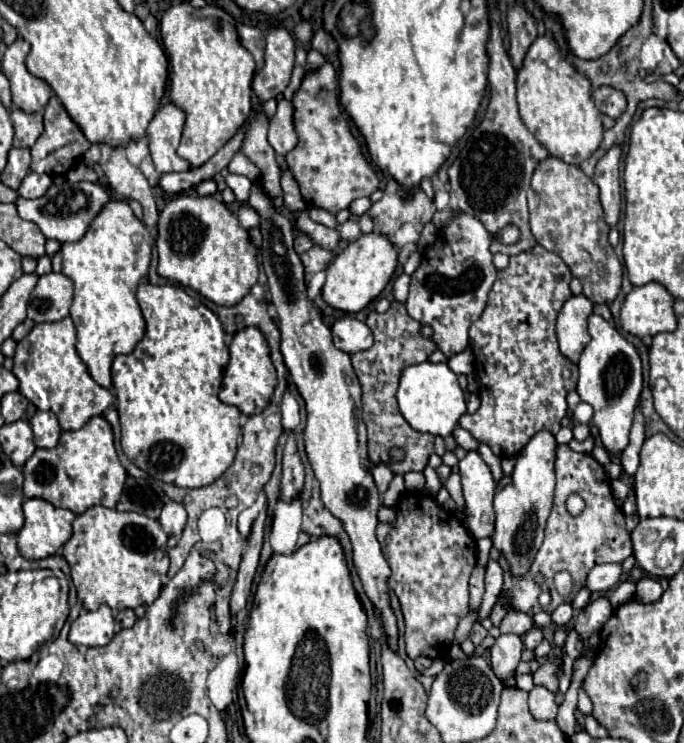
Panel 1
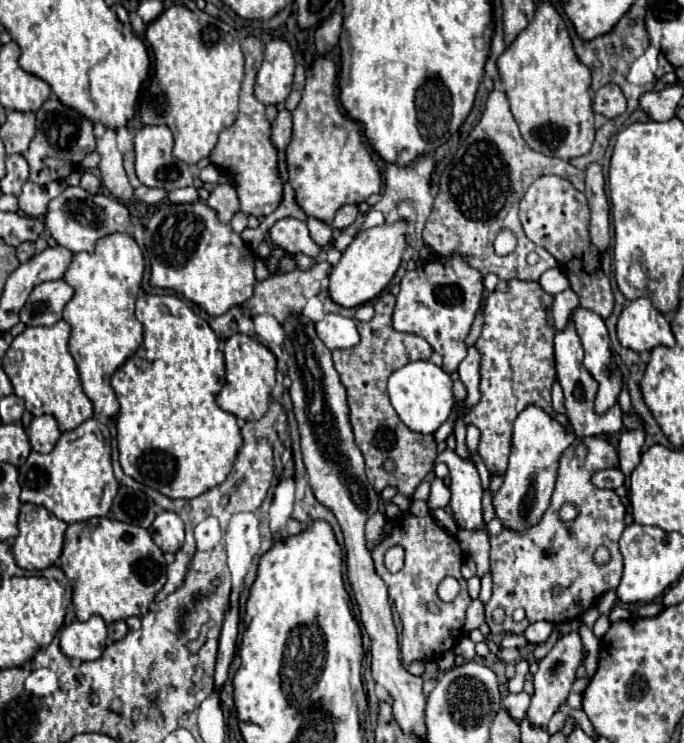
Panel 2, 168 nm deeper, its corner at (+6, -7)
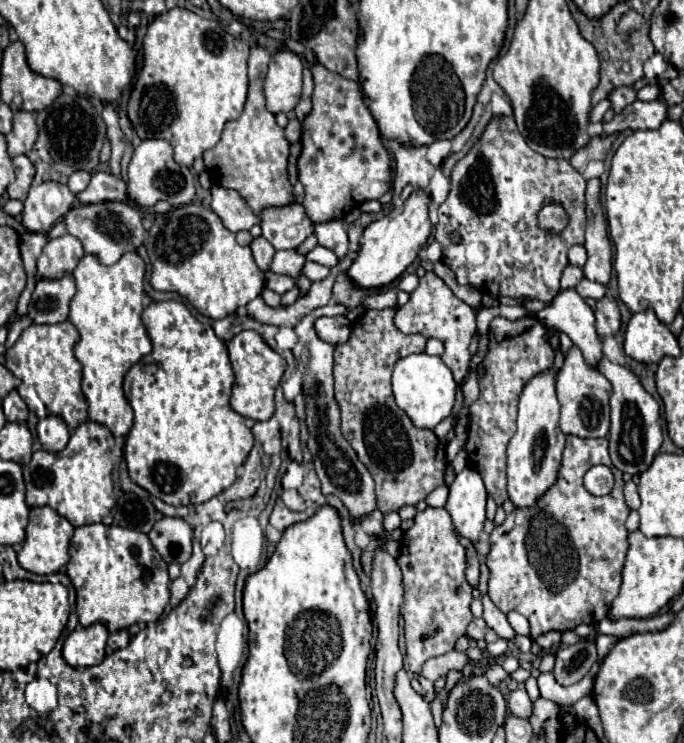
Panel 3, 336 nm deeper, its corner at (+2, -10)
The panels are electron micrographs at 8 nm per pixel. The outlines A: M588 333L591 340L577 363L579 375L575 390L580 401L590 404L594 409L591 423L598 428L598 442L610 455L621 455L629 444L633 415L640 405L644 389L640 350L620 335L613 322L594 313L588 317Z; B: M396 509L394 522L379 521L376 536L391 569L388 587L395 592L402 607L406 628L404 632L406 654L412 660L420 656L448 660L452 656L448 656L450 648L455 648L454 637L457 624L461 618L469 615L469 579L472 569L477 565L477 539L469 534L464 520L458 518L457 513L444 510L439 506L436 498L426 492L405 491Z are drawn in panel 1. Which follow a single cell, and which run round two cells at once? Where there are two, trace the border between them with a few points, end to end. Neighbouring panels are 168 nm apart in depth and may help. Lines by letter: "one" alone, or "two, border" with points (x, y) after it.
A: one
B: one

